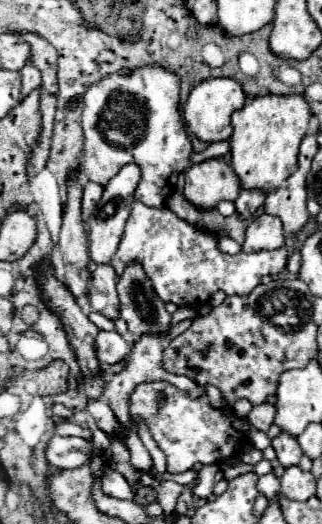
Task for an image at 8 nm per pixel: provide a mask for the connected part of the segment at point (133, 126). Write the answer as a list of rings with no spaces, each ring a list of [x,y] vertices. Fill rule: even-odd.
[[[156,64],[108,76],[92,84],[84,94],[84,154],[82,172],[102,188],[126,164],[140,168],[140,182],[134,200],[152,208],[166,208],[166,198],[174,194],[176,174],[190,166],[192,144],[178,112],[180,80],[176,74]]]

